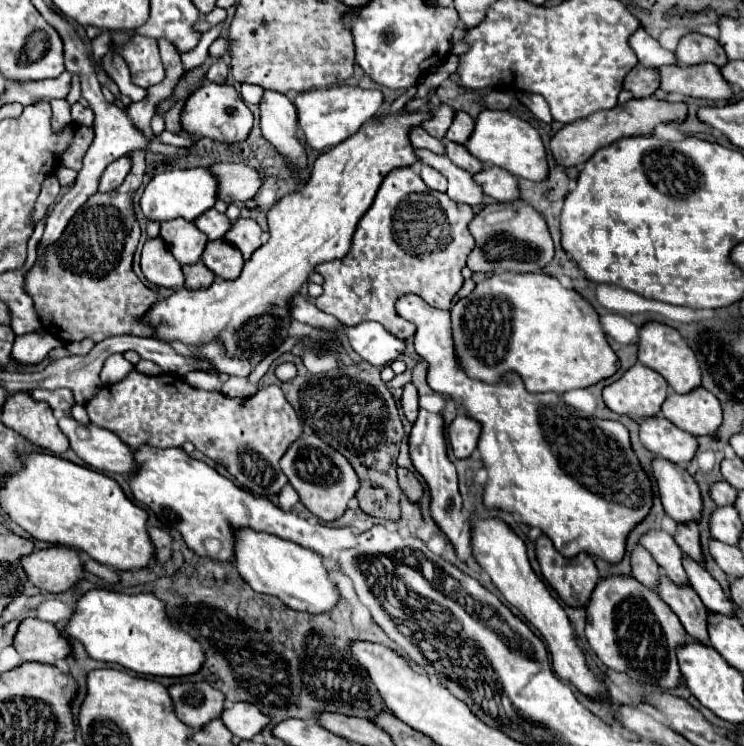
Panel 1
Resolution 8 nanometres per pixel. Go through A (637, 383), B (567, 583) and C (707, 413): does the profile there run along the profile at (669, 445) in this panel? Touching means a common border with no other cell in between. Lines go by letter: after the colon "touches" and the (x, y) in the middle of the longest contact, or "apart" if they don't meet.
A: touches (649, 416)
B: apart
C: touches (678, 426)

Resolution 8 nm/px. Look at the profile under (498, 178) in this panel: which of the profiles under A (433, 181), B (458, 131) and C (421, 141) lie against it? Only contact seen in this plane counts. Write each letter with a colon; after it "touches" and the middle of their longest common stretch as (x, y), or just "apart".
A: apart
B: apart
C: apart

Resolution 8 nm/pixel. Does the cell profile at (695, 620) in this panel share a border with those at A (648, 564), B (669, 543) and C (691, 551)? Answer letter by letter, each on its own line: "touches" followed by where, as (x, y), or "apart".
A: touches (659, 582)
B: touches (672, 581)
C: apart

